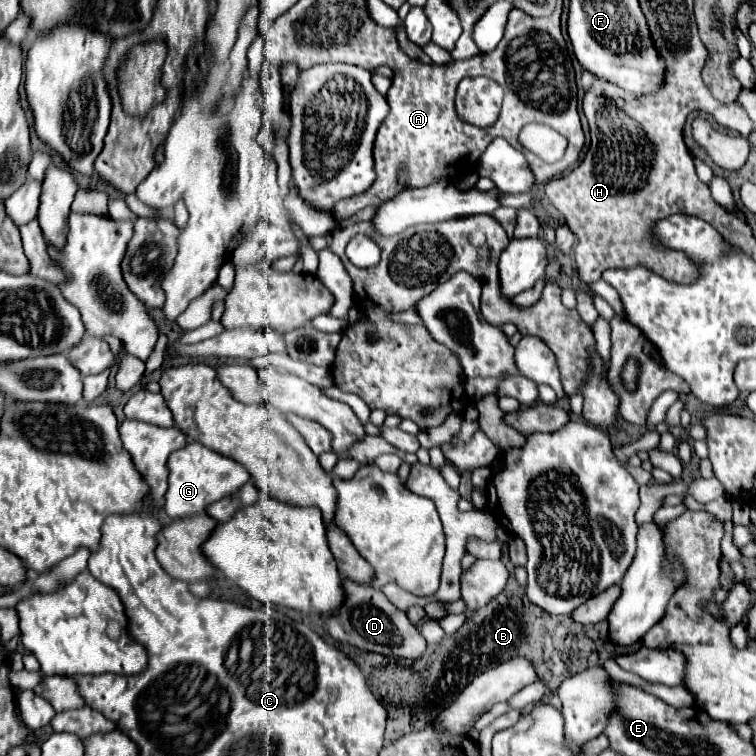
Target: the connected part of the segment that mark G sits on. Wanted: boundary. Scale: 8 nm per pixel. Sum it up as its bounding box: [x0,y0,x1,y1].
[164,441,248,519]

